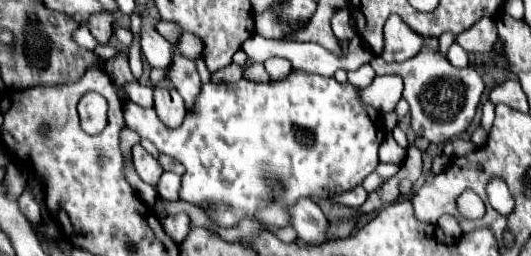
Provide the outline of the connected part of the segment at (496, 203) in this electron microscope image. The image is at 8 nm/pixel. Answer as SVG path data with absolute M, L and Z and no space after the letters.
M491 180L491 186L487 186L487 194L493 196L493 208L499 210L503 216L507 216L513 210L513 198L501 180Z

